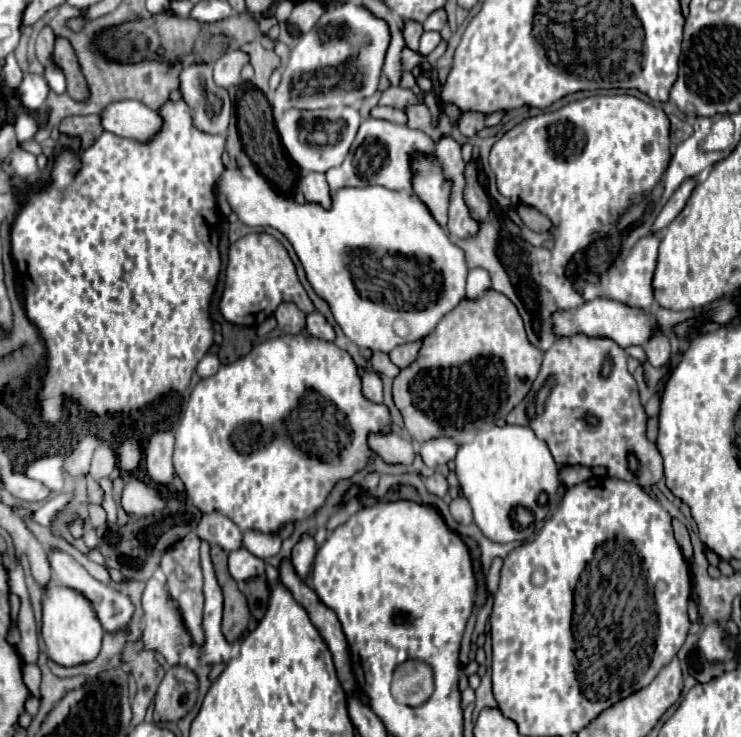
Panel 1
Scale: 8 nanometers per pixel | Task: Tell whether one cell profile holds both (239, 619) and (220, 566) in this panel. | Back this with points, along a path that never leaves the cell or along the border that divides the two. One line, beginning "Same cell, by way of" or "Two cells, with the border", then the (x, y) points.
Same cell, by way of (231, 593)

